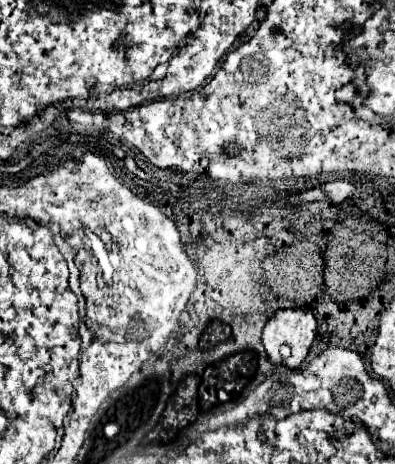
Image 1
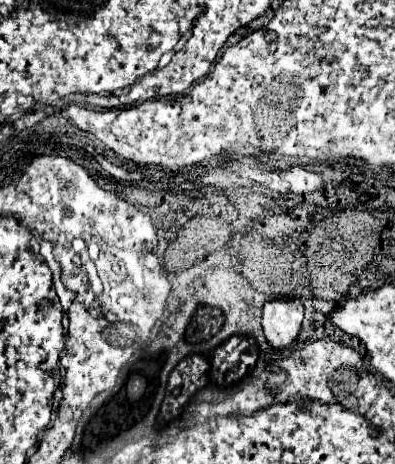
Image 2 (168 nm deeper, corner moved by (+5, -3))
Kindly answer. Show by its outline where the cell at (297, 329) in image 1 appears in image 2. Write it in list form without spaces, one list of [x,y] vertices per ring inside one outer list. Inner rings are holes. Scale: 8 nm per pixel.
[[[277,299],[263,305],[263,333],[273,349],[287,349],[297,341],[303,321],[299,299]]]

